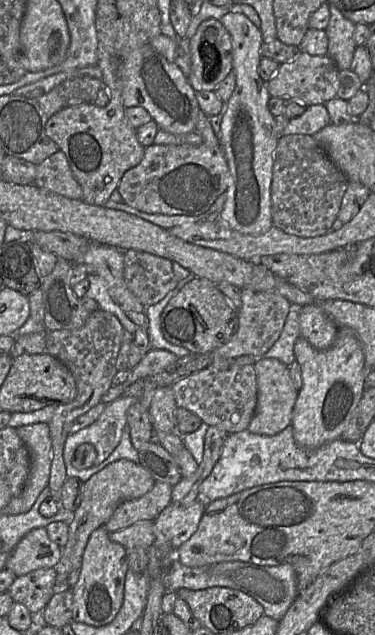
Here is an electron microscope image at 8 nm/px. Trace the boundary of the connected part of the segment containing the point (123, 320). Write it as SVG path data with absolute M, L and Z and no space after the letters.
M96 273L88 274L86 279L89 281L89 289L85 297L94 299L98 303L99 309L115 315L124 329L134 334L138 326L128 318L127 314L113 299L105 280Z

